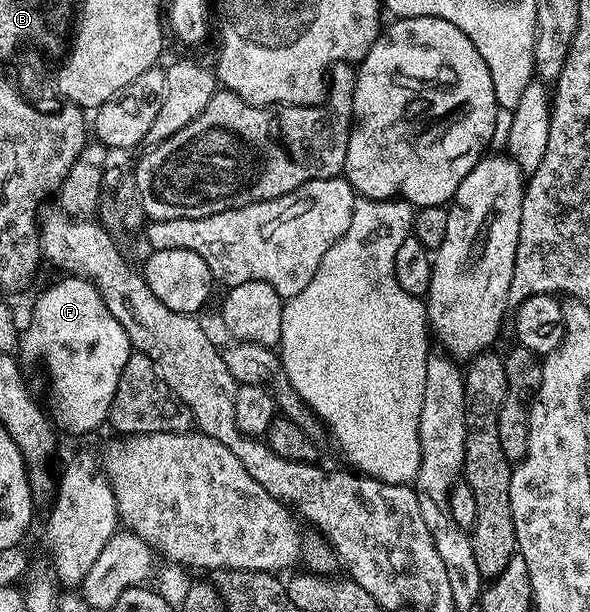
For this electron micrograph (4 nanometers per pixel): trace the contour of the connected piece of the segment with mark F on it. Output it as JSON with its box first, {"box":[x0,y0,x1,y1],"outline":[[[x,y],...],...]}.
{"box":[21,276,133,434],"outline":[[[63,276],[49,287],[31,310],[31,323],[21,334],[21,354],[40,358],[51,377],[51,398],[61,427],[71,434],[87,434],[111,416],[117,380],[133,347],[125,328],[117,324],[99,289],[87,278]]]}

